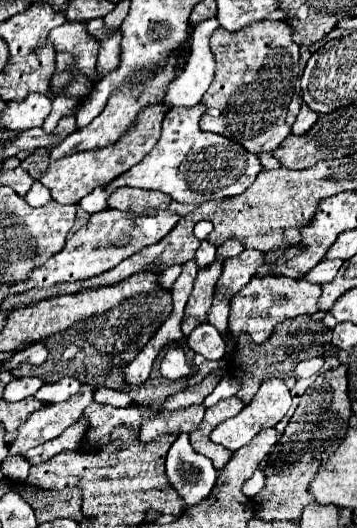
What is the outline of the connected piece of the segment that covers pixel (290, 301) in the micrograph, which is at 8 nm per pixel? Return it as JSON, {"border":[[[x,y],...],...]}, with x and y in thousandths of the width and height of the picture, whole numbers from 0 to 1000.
{"border":[[[737,521],[737,525],[703,525],[703,532],[647,563],[641,570],[641,631],[647,642],[669,642],[675,631],[697,634],[709,650],[731,653],[754,642],[759,627],[798,604],[832,600],[849,593],[882,593],[888,589],[888,566],[899,559],[899,544],[882,536],[860,536],[849,528],[826,532],[815,525],[770,525],[770,521]]]}

